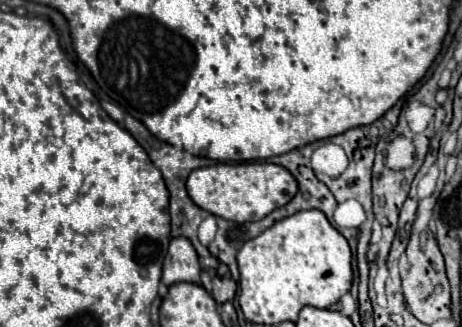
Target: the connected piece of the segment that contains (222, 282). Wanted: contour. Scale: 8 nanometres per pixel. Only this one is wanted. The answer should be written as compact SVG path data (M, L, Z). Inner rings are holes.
M214 276L212 278L212 298L218 302L218 304L224 304L228 300L234 300L234 294L236 294L236 282L228 276Z

